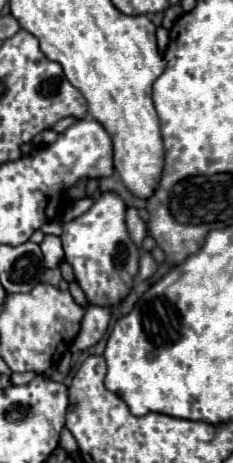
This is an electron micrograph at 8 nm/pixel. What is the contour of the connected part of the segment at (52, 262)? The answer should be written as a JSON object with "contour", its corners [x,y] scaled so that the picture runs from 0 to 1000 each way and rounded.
{"contour":[[[197,508],[180,529],[172,529],[180,546],[189,546],[189,568],[197,568],[197,581],[240,581],[258,577],[266,559],[275,559],[275,542],[266,542],[266,529],[258,529],[258,512],[232,512],[232,508]]]}

